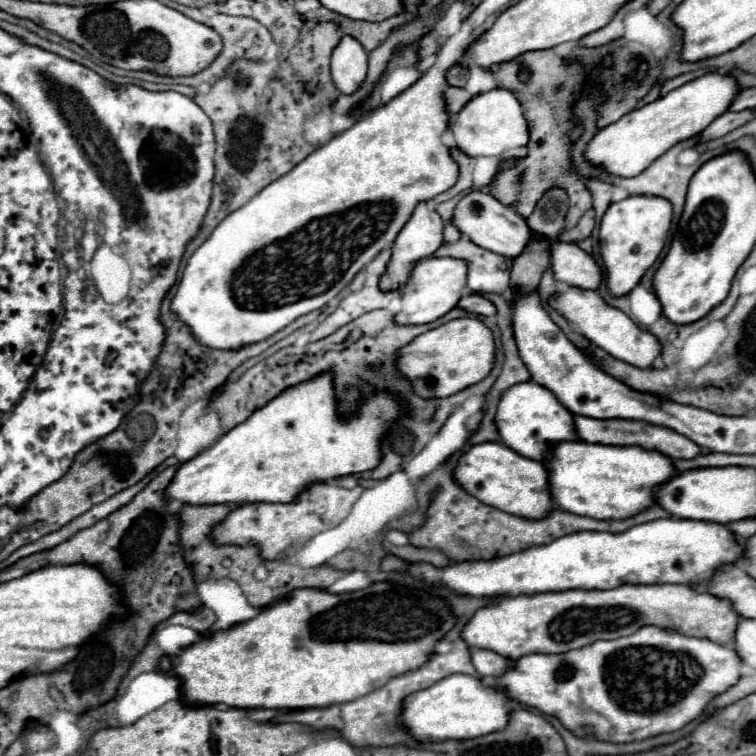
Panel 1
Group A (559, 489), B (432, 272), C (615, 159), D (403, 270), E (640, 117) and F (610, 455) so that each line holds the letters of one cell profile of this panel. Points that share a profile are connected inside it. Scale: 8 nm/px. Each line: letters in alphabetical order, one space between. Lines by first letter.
A F
B
C E
D

